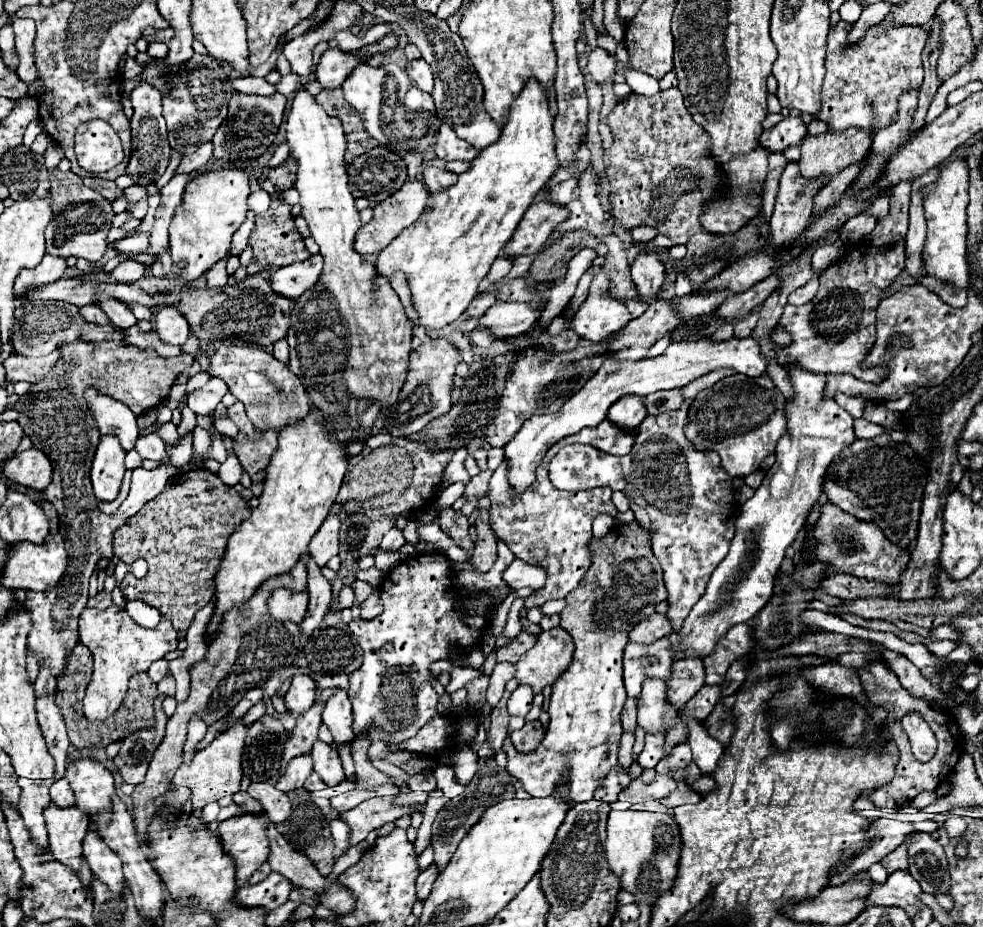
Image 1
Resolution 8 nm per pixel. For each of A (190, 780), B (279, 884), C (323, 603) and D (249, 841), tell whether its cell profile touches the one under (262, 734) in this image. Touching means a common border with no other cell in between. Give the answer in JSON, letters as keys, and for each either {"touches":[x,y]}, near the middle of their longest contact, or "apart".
{"A":{"touches":[242,752]},"B":"apart","C":"apart","D":"apart"}

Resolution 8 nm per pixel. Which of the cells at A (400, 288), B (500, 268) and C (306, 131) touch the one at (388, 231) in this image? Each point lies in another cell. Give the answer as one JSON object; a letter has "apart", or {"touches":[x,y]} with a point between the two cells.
{"A":"apart","B":"apart","C":{"touches":[354,241]}}

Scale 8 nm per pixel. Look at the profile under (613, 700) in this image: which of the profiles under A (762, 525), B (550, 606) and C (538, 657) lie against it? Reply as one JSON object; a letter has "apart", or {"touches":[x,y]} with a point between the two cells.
{"A":{"touches":[622,671]},"B":{"touches":[564,606]},"C":{"touches":[572,653]}}

